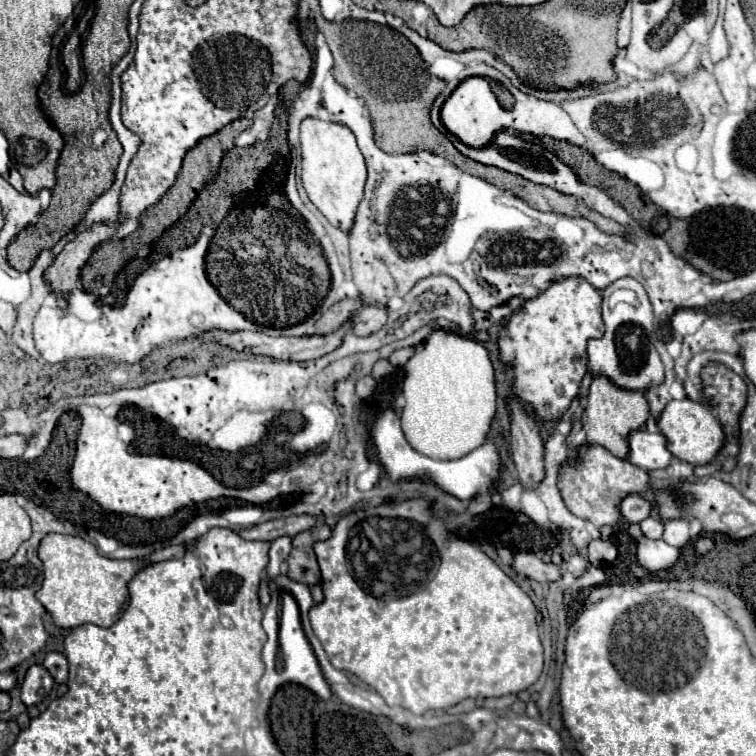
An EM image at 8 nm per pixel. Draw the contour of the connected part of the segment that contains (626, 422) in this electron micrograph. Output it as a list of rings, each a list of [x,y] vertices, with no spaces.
[[[604,377],[592,379],[590,393],[588,393],[586,407],[584,407],[584,417],[582,417],[588,445],[602,445],[614,457],[626,459],[630,453],[630,449],[628,449],[630,433],[644,427],[648,417],[650,417],[650,409],[648,409],[646,397],[642,393],[628,393],[624,389],[616,389],[616,385],[608,385],[608,381],[604,381]]]

